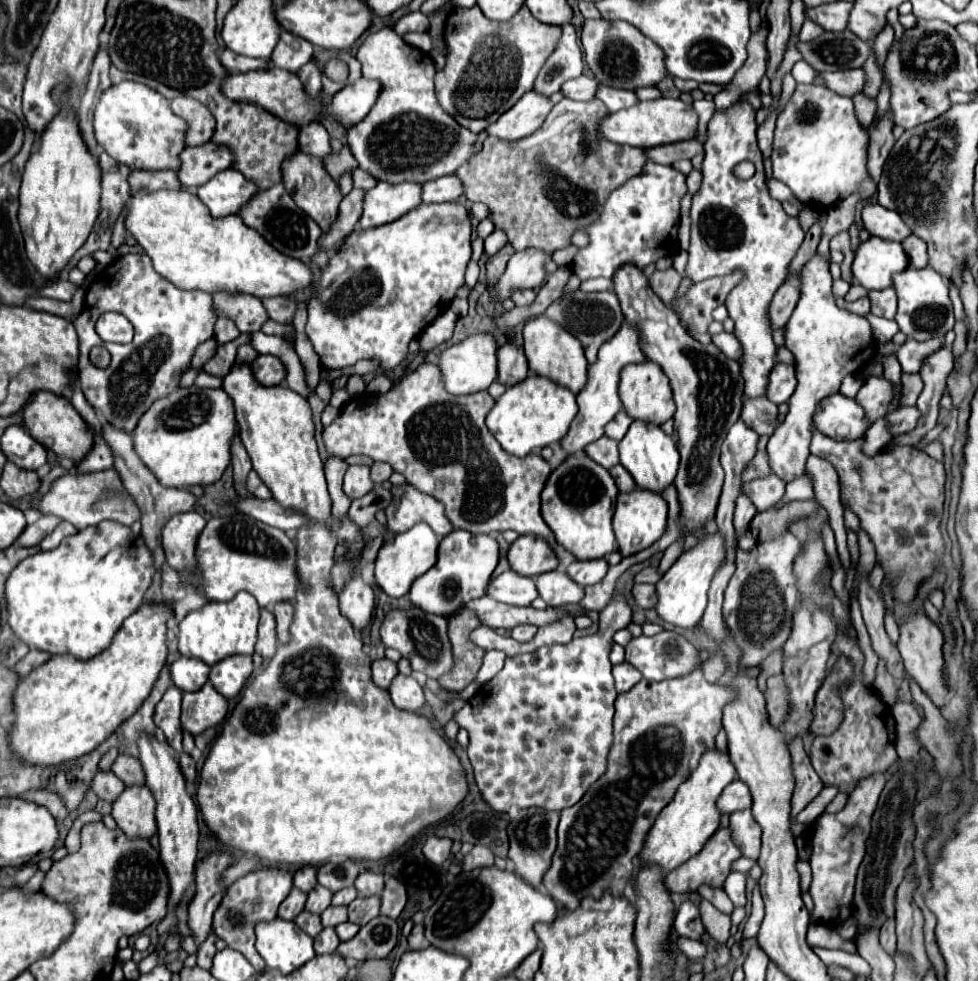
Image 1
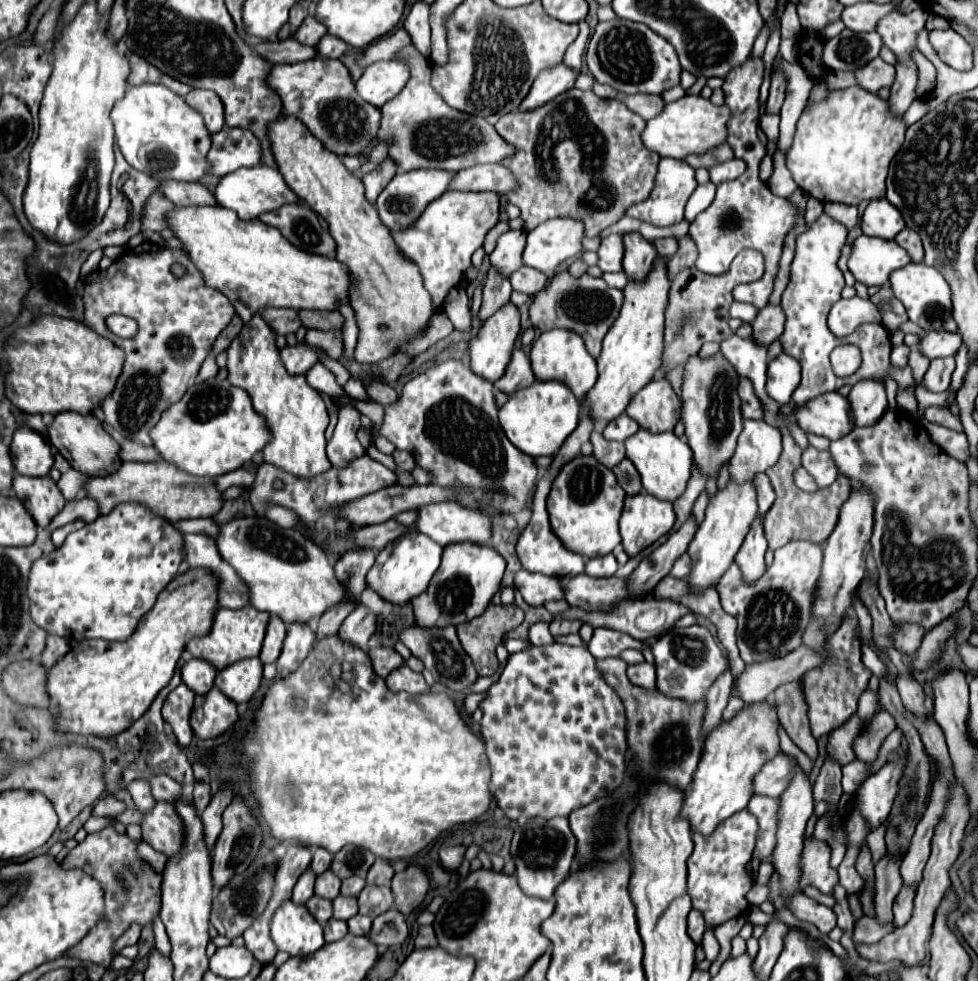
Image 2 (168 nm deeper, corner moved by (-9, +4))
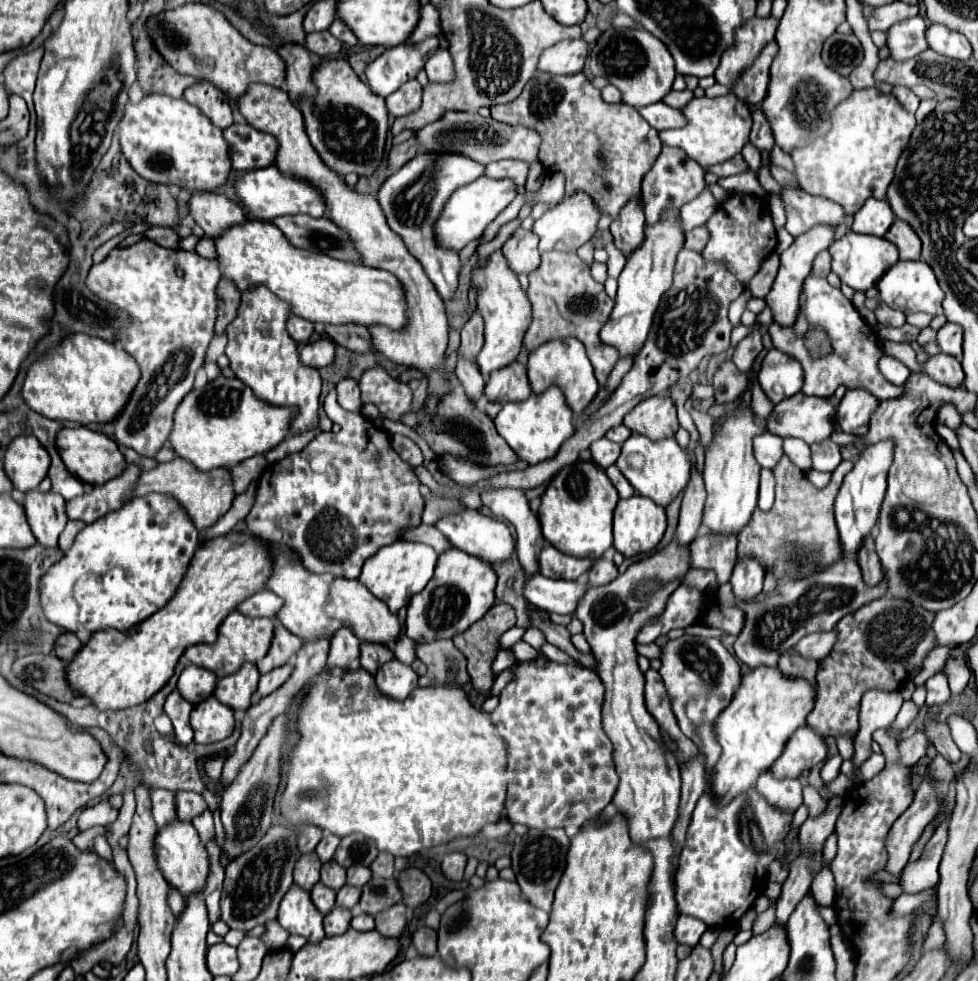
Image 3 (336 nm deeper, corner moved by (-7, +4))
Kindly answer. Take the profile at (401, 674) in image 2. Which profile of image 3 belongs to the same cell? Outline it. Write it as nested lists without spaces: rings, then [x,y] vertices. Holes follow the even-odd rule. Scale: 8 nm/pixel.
[[[392,659],[388,661],[388,665],[380,665],[376,673],[376,685],[388,697],[404,699],[412,689],[418,687],[418,675],[410,665]]]

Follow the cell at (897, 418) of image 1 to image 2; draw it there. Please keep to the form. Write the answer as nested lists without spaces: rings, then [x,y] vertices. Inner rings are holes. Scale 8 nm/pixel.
[[[928,407],[926,409],[926,419],[930,423],[936,423],[936,425],[942,425],[942,427],[948,427],[948,429],[954,429],[958,433],[962,433],[962,423],[960,423],[960,417],[958,415],[952,415],[948,407]]]

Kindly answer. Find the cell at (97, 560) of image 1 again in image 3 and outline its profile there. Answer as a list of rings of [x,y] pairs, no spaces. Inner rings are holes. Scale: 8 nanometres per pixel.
[[[160,495],[136,497],[136,501],[128,501],[118,511],[112,511],[86,525],[76,535],[64,557],[42,575],[40,605],[44,617],[70,633],[76,633],[82,627],[90,633],[102,629],[126,633],[170,601],[190,565],[196,545],[198,529],[192,525],[192,521],[188,521],[188,517],[184,517],[184,513],[180,513],[180,509],[176,509],[176,501],[168,501],[168,497]]]

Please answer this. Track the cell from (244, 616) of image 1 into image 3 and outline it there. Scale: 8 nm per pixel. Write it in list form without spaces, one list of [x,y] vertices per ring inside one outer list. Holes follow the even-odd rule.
[[[232,611],[220,623],[216,643],[212,643],[212,645],[208,645],[208,643],[206,645],[202,645],[202,643],[200,645],[192,645],[192,647],[186,649],[184,657],[188,661],[192,661],[194,665],[212,671],[216,677],[224,677],[228,673],[234,673],[236,669],[240,669],[240,665],[244,661],[252,661],[252,663],[260,661],[266,655],[268,647],[270,647],[272,631],[274,631],[274,623],[270,619],[266,619],[266,617],[252,619],[252,617],[246,617],[246,615],[238,613],[238,611]]]

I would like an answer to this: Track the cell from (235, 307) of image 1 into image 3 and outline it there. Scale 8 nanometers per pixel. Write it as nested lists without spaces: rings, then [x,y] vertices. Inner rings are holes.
[[[296,315],[288,317],[286,327],[288,327],[288,333],[294,341],[306,341],[314,331],[314,325],[308,319],[302,319],[302,317],[296,317]]]

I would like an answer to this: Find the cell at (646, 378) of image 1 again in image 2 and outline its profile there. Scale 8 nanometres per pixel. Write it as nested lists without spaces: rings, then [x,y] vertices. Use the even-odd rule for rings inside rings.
[[[652,379],[644,389],[640,389],[630,405],[626,415],[632,417],[642,429],[650,433],[672,431],[680,419],[680,399],[670,387],[668,379]]]

